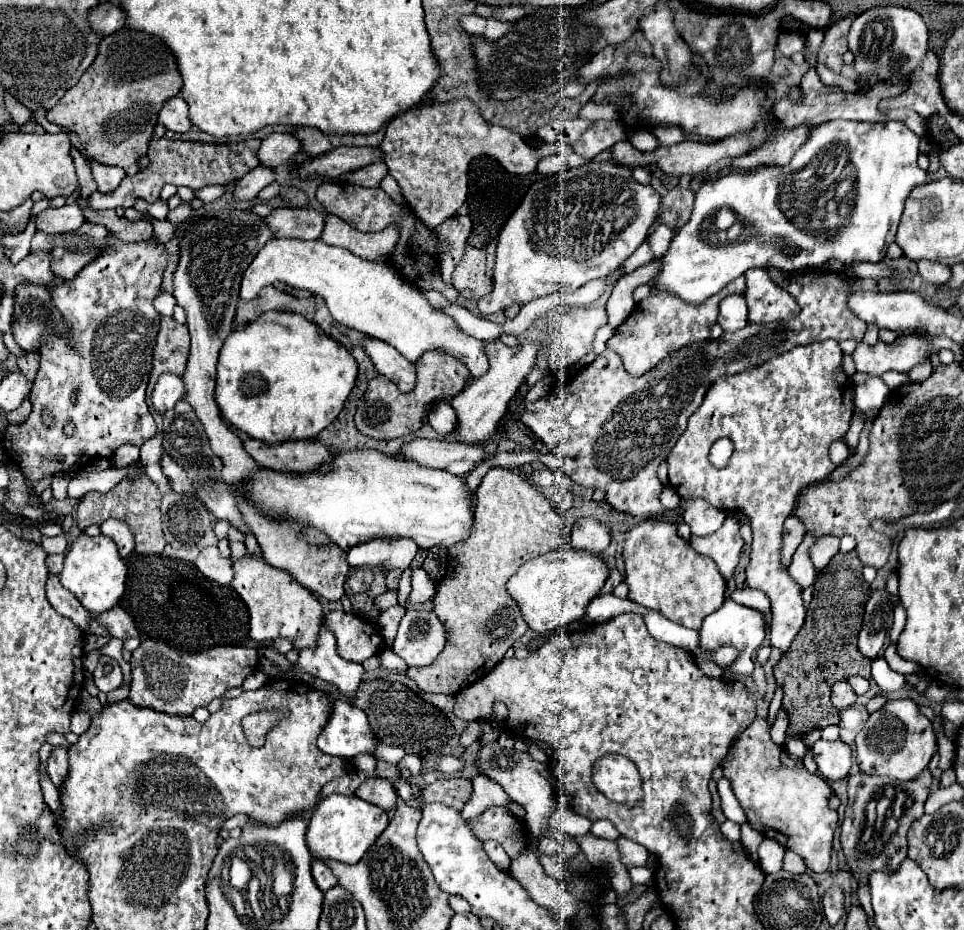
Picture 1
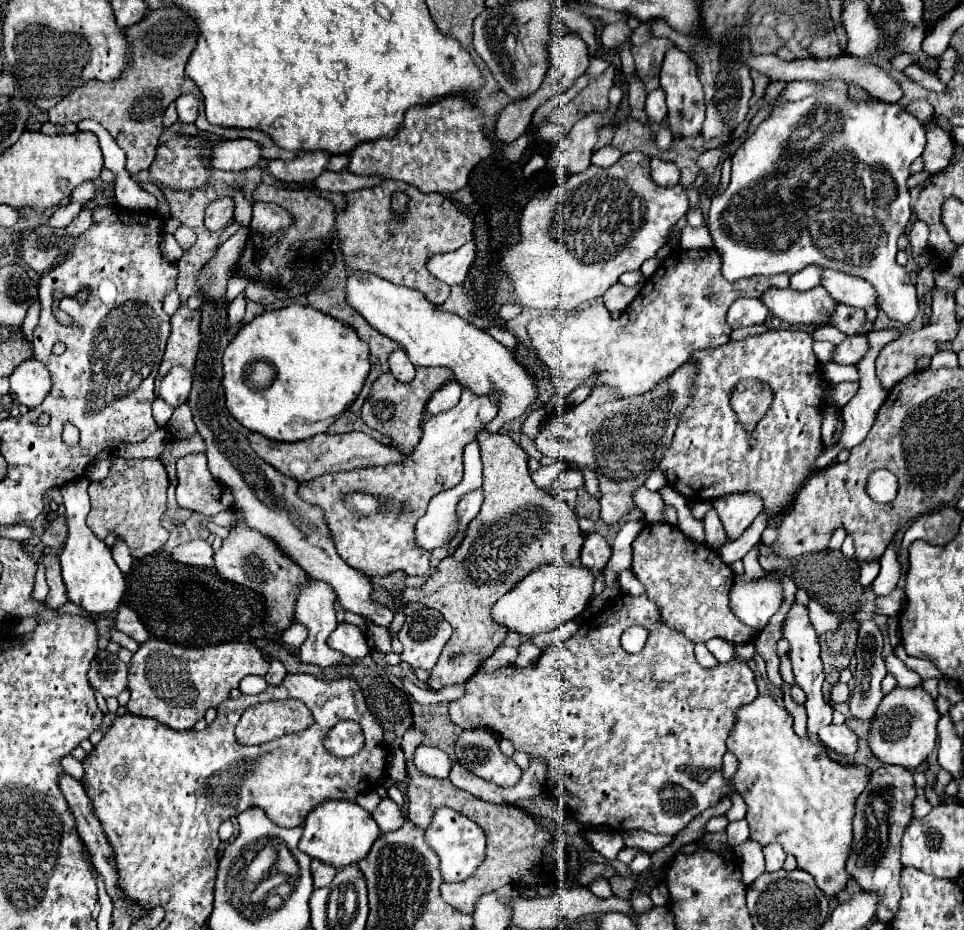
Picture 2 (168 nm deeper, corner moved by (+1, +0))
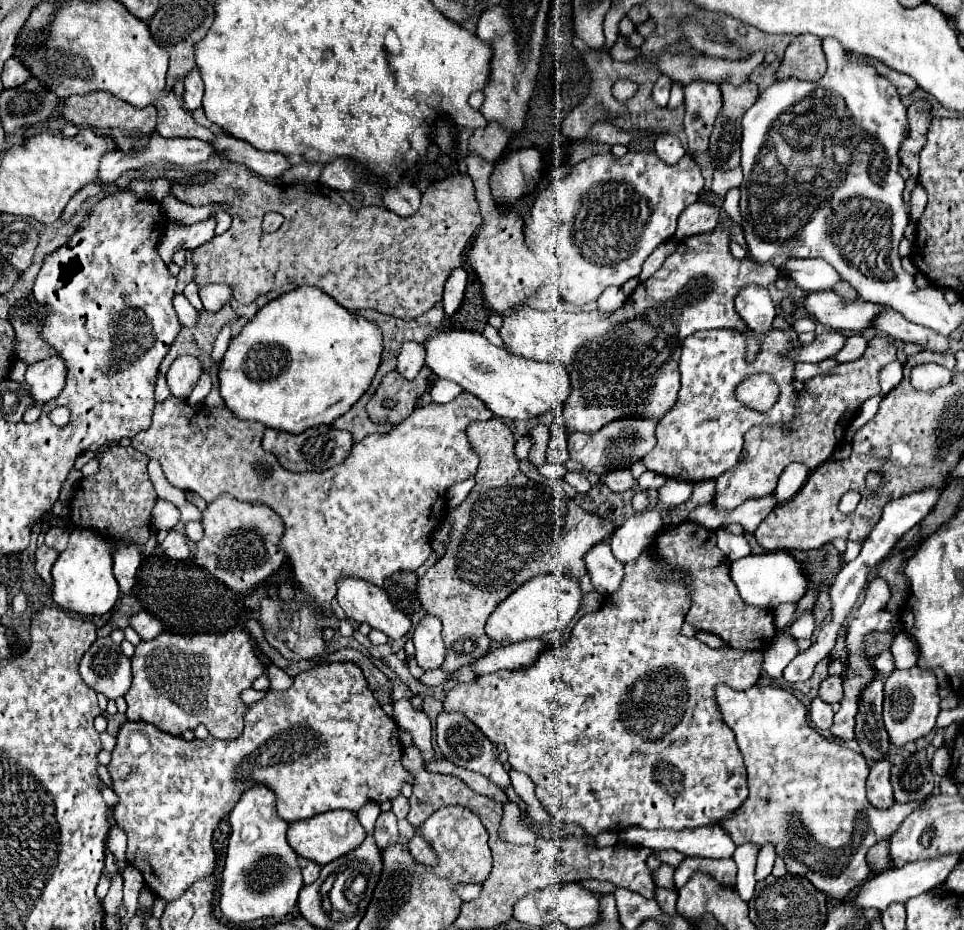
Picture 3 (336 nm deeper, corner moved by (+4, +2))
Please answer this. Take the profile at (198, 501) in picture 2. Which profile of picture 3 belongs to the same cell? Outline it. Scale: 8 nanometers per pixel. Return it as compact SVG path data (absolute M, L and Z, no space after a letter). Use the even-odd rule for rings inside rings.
M464 391L464 393L460 393L454 401L446 403L446 405L428 403L428 405L424 405L424 407L414 409L414 413L412 413L408 419L404 419L398 427L394 427L394 429L392 429L390 433L386 433L386 435L378 435L378 433L368 435L366 439L362 439L360 443L354 445L354 449L350 451L350 457L348 457L342 465L338 465L338 467L334 467L334 469L330 469L330 471L320 471L320 473L290 473L290 471L282 469L282 465L278 463L278 459L276 459L272 453L266 453L266 451L262 449L260 439L262 439L262 433L264 433L264 429L266 429L262 423L242 421L242 419L234 417L234 415L230 413L230 409L226 409L226 407L224 407L224 409L208 409L208 407L204 409L204 405L192 407L192 405L186 405L184 399L176 399L176 397L170 395L166 401L156 403L150 427L148 427L146 431L138 433L138 435L132 439L132 447L138 449L138 451L142 451L142 453L144 453L146 457L150 457L150 459L158 459L160 465L162 465L162 471L164 471L166 479L168 479L174 487L178 487L178 489L182 489L182 491L198 493L206 503L208 503L208 501L214 501L216 497L220 497L220 495L224 495L224 493L228 493L228 495L232 495L234 499L244 501L244 503L262 503L262 505L268 505L276 515L280 515L280 519L284 521L284 527L286 527L280 547L284 549L284 553L286 553L286 557L288 557L288 561L290 561L294 581L298 583L298 587L300 587L300 591L304 593L304 597L306 597L308 601L312 601L312 603L316 605L316 609L318 609L322 615L330 617L330 615L332 615L330 601L336 597L336 577L340 577L340 575L354 575L354 577L360 577L360 579L364 579L364 581L370 581L370 583L382 587L384 579L386 579L388 575L392 575L394 571L402 571L402 569L406 569L406 571L416 571L416 569L428 559L428 555L432 553L432 547L430 547L430 533L432 533L434 525L438 523L438 519L442 519L444 513L446 513L446 489L448 489L450 485L454 485L454 483L460 483L460 481L464 481L464 479L468 479L468 477L474 477L474 475L476 475L476 469L478 469L478 455L476 455L476 453L472 451L472 447L468 445L466 427L468 427L472 421L490 419L490 417L492 417L490 409L488 409L478 397L474 397L474 395L470 395L470 393Z

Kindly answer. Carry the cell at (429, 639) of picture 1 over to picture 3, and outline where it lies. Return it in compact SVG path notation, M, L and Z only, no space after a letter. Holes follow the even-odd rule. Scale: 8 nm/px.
M426 615L422 621L416 625L412 641L416 647L414 659L422 669L438 669L444 661L446 649L440 637L442 623L436 615Z

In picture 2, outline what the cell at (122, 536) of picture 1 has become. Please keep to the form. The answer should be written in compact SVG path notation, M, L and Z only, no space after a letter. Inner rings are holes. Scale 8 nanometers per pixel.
M119 539L117 545L113 547L113 559L115 559L115 563L119 565L119 569L121 569L123 573L129 573L131 565L133 565L133 557L131 557L129 547L125 545L123 539Z

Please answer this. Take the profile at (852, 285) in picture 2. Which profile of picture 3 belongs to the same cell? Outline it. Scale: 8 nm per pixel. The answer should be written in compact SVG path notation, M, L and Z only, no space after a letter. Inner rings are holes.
M798 259L786 265L784 273L804 291L832 291L842 277L822 259Z

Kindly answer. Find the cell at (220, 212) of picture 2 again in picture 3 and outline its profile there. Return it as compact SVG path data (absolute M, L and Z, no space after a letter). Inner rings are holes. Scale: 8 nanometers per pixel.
M208 217L194 225L180 225L176 221L170 221L158 243L158 255L164 259L164 263L170 263L174 251L196 249L206 241L210 241L214 237L214 227L216 217Z

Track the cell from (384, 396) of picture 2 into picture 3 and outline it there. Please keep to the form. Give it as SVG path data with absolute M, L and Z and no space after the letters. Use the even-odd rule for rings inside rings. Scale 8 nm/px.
M424 365L416 379L408 381L400 373L390 371L380 381L376 393L366 405L366 413L372 423L388 423L392 427L400 425L416 407L416 401L428 389L432 371Z

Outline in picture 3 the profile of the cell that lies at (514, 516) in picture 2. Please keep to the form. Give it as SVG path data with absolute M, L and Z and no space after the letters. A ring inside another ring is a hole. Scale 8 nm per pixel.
M500 419L470 423L466 435L472 449L480 457L476 487L462 505L450 509L452 533L450 543L446 545L446 553L426 571L424 577L418 579L418 597L422 607L430 615L440 617L444 625L442 629L442 639L446 645L446 659L442 663L444 673L458 671L460 667L472 663L474 659L480 659L488 651L490 637L486 635L484 625L500 601L504 601L522 583L542 573L562 573L580 579L586 573L582 559L584 553L592 545L610 539L614 531L612 523L606 523L604 519L590 515L582 507L578 507L562 491L560 485L536 483L528 479L520 471L520 461L514 455L514 437Z

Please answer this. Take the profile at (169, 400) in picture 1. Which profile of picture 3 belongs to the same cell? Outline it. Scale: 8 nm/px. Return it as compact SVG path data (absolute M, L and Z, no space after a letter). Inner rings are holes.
M190 355L178 357L166 373L170 393L180 399L188 397L190 389L194 389L200 375L202 375L202 365L196 357L190 357Z

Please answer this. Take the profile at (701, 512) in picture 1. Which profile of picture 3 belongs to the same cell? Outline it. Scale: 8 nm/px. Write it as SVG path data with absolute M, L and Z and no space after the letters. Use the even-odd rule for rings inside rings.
M720 527L720 529L716 529L716 541L718 541L718 547L724 551L724 555L730 559L730 561L734 561L734 559L738 559L738 557L746 557L746 555L750 555L750 547L748 547L748 541L740 535L732 535L730 531L726 531L724 527Z

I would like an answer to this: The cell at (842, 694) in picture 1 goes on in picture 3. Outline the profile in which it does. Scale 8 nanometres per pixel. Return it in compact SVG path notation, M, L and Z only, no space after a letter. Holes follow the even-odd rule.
M828 675L822 685L820 685L820 693L818 693L826 703L840 703L844 699L844 689L842 689L842 679L840 677L832 677Z

